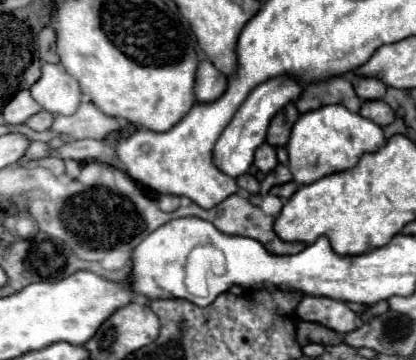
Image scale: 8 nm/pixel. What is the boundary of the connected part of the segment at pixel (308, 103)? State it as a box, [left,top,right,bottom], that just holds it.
[295,75,361,113]

